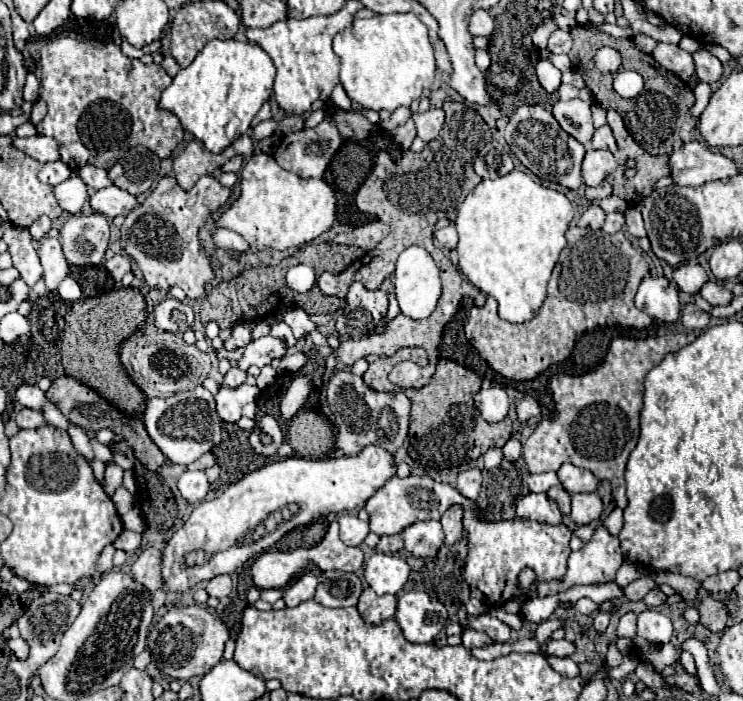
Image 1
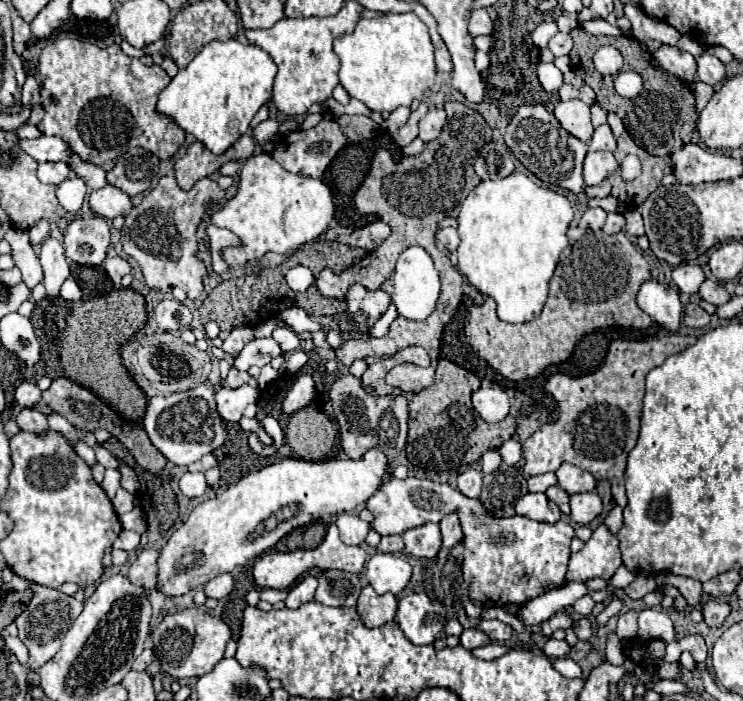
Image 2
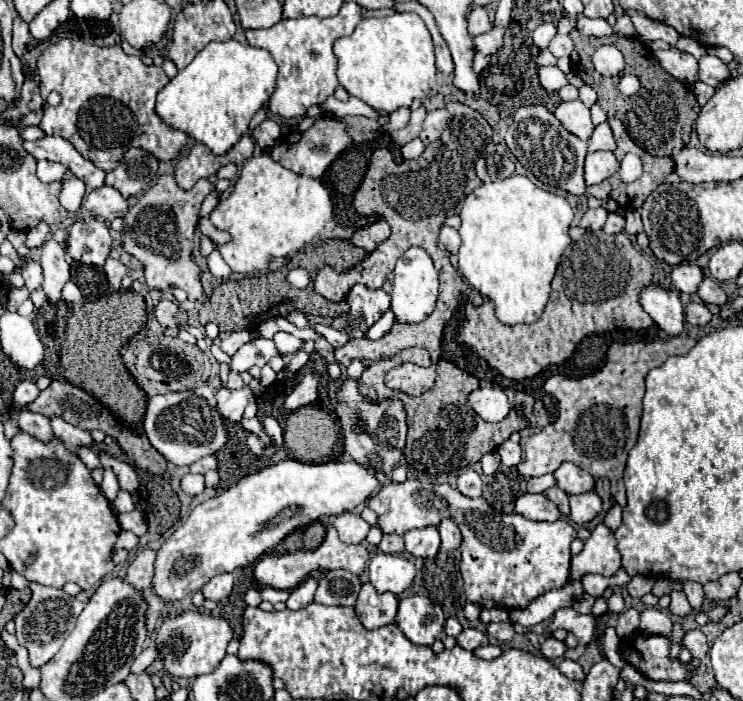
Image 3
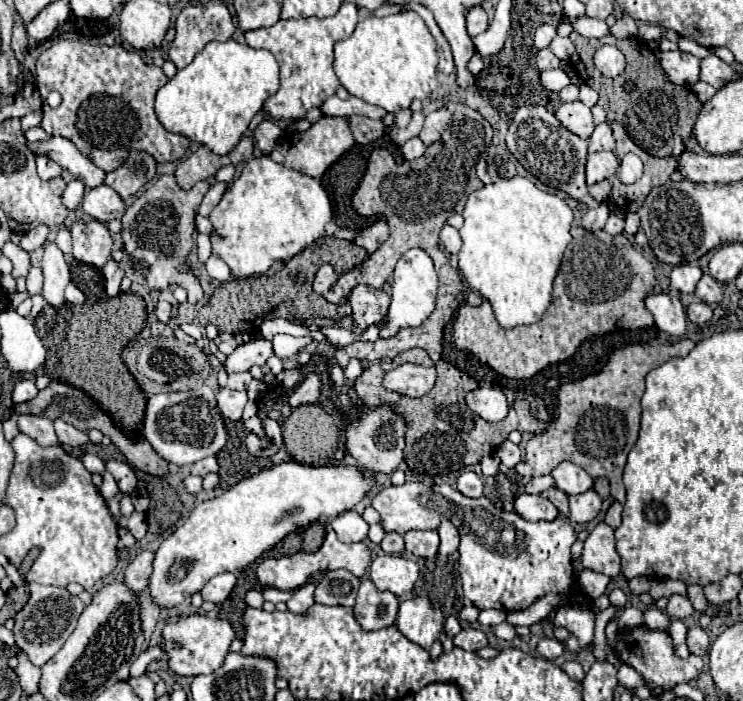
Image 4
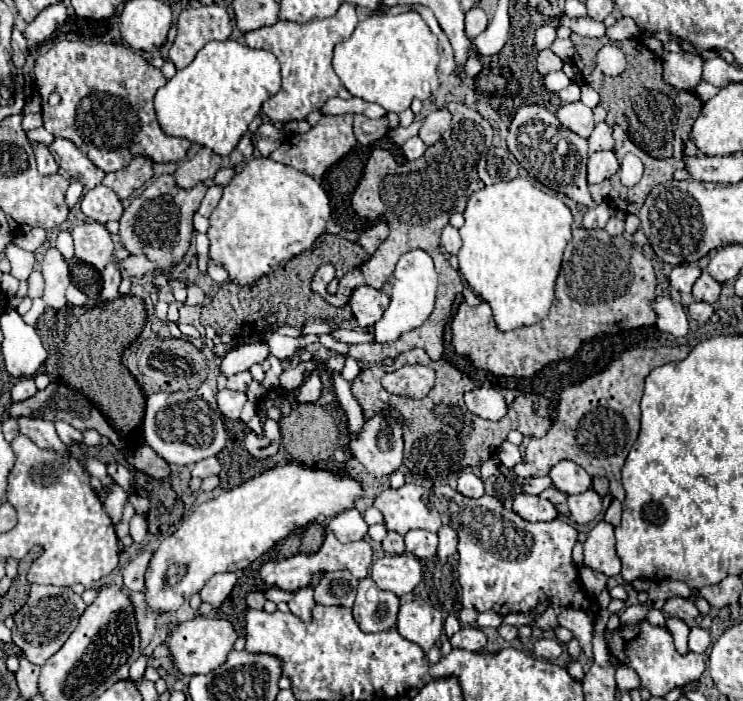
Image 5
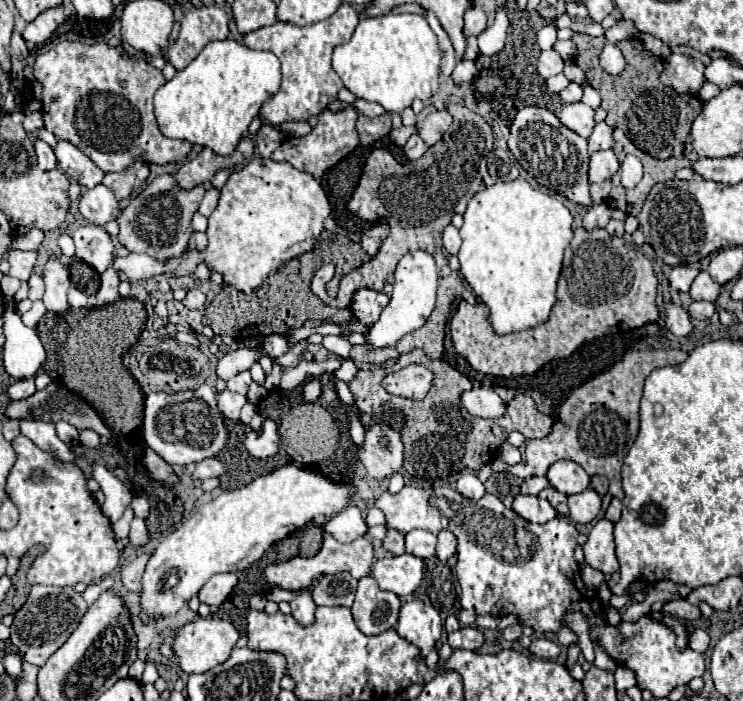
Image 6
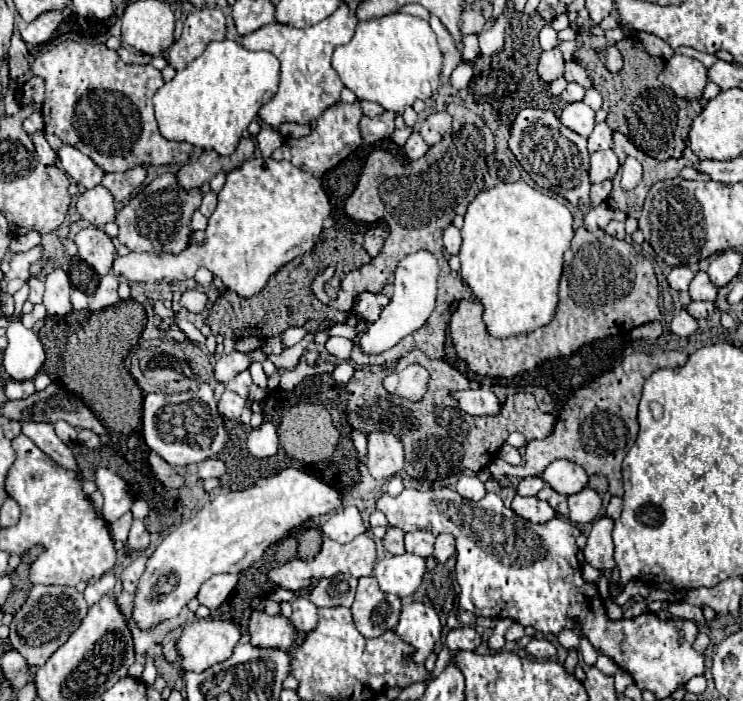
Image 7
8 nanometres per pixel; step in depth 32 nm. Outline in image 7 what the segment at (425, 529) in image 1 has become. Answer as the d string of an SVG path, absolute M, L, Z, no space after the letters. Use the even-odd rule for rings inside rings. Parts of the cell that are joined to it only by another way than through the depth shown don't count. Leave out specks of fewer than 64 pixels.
M426 530L408 532L404 537L406 552L422 556L422 558L430 558L432 556L432 548L434 548L434 540L436 540L434 534L426 532Z

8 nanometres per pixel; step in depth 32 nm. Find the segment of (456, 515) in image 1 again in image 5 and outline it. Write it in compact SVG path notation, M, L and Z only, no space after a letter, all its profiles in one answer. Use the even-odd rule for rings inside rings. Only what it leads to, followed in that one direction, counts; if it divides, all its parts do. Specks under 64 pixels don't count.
M448 526L440 528L438 538L440 538L440 542L438 542L438 558L440 558L440 560L446 560L448 556L456 554L458 536L456 536L456 532L454 532L452 528L448 528Z

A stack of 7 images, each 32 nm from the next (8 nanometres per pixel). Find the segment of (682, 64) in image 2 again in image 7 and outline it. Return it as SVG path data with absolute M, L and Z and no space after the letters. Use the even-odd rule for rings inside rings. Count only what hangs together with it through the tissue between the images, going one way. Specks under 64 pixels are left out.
M676 54L666 62L666 68L660 74L660 82L672 88L676 96L692 102L692 100L702 100L708 76L700 60Z

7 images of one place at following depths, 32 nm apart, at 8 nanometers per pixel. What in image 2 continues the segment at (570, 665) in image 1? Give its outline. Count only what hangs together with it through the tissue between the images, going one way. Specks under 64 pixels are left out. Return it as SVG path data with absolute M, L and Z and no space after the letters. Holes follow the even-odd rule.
M560 658L560 660L554 660L552 664L554 664L554 668L556 668L560 674L564 674L566 678L582 678L580 666L578 666L574 660L570 660L570 658Z

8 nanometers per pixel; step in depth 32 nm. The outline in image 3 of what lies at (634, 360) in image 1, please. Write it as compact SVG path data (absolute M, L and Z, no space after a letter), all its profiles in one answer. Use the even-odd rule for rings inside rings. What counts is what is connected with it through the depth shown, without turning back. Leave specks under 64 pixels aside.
M676 336L666 342L634 342L612 344L608 360L602 370L580 380L564 376L552 376L544 384L544 390L552 392L558 400L558 418L532 434L524 444L524 460L518 472L526 478L554 472L562 462L572 462L584 468L594 478L608 478L614 500L624 506L624 468L626 456L638 440L644 378L652 368L664 364L670 356L682 356L692 350L696 340L688 336Z

